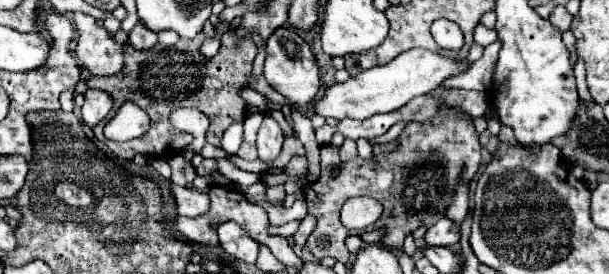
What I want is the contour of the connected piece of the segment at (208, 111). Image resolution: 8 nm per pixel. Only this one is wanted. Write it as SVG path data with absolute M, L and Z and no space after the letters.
M226 32L222 36L222 46L218 56L204 60L200 56L200 46L204 42L204 34L198 34L194 40L180 38L172 48L156 44L150 50L136 50L130 42L126 42L124 58L126 64L122 72L114 76L92 76L88 80L90 88L106 90L114 98L114 110L118 110L126 100L140 106L150 116L150 130L136 140L130 142L110 142L104 138L102 130L94 128L96 138L106 144L118 158L132 160L138 152L144 152L152 158L164 158L178 154L186 144L192 142L192 136L186 132L178 132L170 124L170 114L176 108L196 108L210 118L208 144L220 146L224 130L234 122L244 122L248 116L248 104L240 96L242 88L250 86L248 74L252 72L252 62L258 54L258 46L248 38L242 44L236 44L234 32Z

